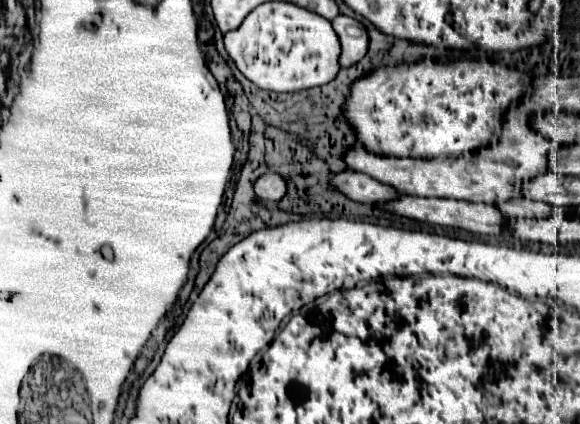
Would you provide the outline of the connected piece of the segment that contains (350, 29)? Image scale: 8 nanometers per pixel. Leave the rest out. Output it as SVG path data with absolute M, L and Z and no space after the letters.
M338 14L332 20L332 26L334 26L334 30L336 30L338 38L340 38L340 44L342 44L342 56L340 56L342 68L352 66L360 58L366 56L370 38L368 38L366 26L360 20L350 18L346 14Z

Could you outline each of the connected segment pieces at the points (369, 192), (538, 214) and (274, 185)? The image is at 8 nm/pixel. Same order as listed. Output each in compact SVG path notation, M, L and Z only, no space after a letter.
M352 170L336 174L332 178L332 186L348 198L364 204L386 204L400 198L400 192L388 188L388 184L380 184L380 180L372 180L372 176L364 176Z
M516 198L510 202L504 202L498 206L506 216L510 218L542 218L548 216L546 204L540 204L536 200L528 200L528 198Z
M266 172L264 176L260 176L256 180L254 190L256 190L256 196L262 198L262 200L280 202L286 194L286 180L278 172Z

